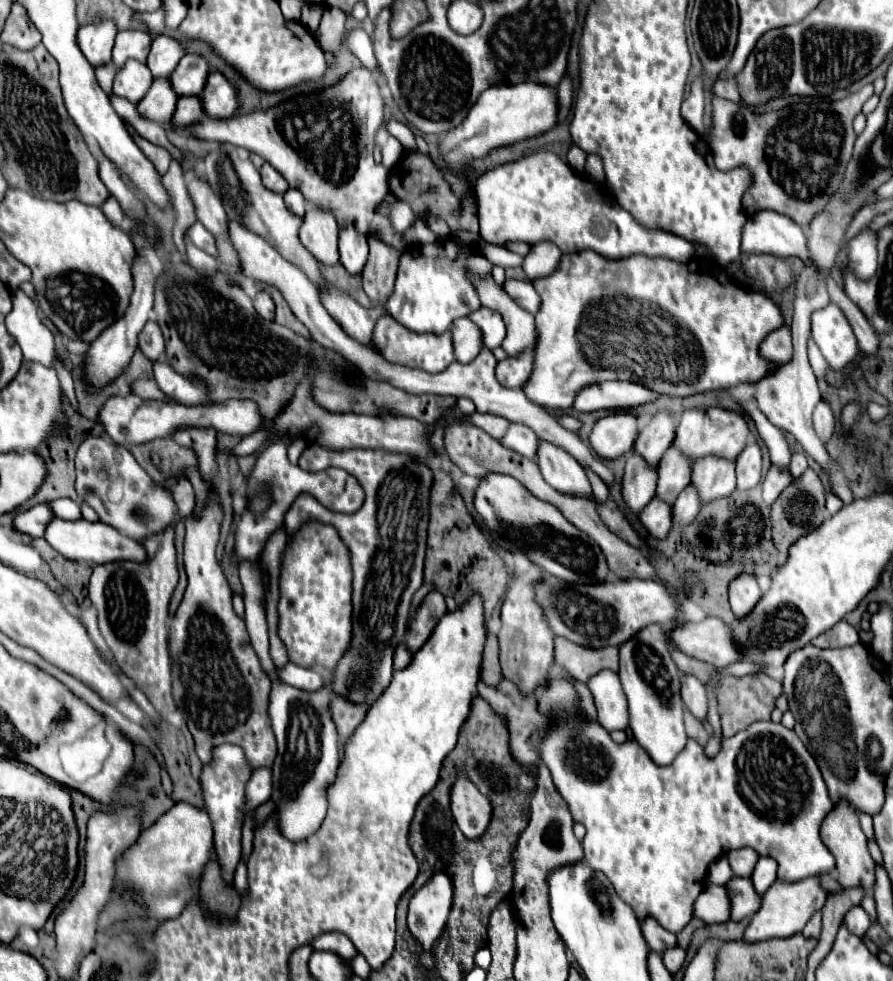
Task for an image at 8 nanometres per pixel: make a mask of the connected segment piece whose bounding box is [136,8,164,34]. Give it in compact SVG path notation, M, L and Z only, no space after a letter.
M160 8L156 12L152 12L152 14L136 14L136 16L138 16L138 20L144 20L154 34L164 32L164 14L162 14Z

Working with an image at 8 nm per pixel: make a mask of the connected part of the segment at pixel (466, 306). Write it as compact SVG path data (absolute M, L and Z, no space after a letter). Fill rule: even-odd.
M454 236L436 240L434 244L412 246L400 258L394 292L384 300L382 308L396 322L410 330L442 334L456 318L468 316L472 310L482 306L470 274L486 278L490 276L492 266L494 264L488 258Z

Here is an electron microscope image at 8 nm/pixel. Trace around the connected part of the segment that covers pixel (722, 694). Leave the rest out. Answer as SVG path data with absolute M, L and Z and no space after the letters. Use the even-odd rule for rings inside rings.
M756 672L744 678L734 678L734 676L724 678L716 692L718 712L720 712L720 722L722 722L722 736L728 738L744 730L756 720L770 720L770 712L774 710L774 702L780 694L782 694L782 684L770 678L766 672Z

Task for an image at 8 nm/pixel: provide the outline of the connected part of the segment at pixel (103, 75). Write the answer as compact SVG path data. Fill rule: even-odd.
M104 64L104 66L98 66L96 68L96 78L98 78L98 82L100 82L100 86L102 86L102 90L106 92L106 94L110 94L112 92L112 80L114 80L114 66L112 64Z

